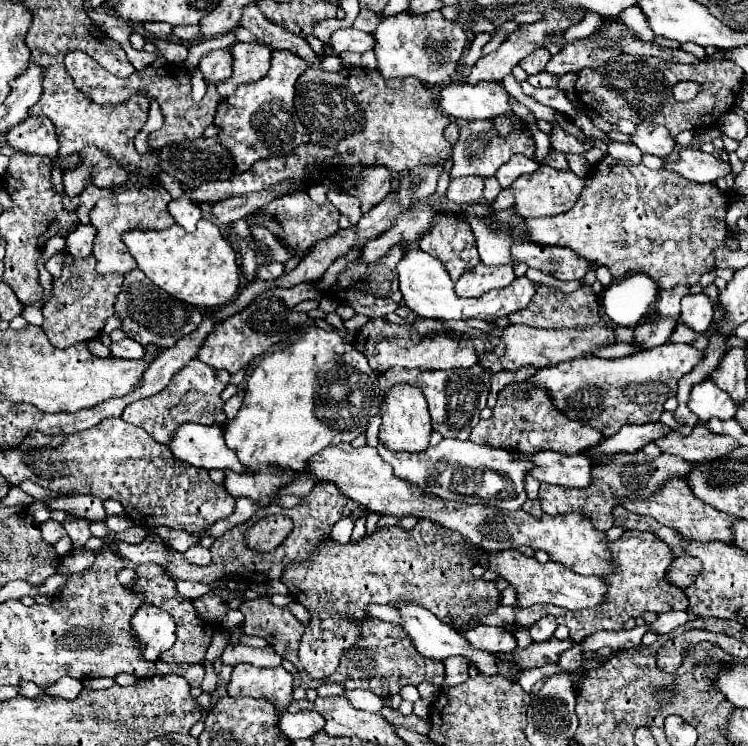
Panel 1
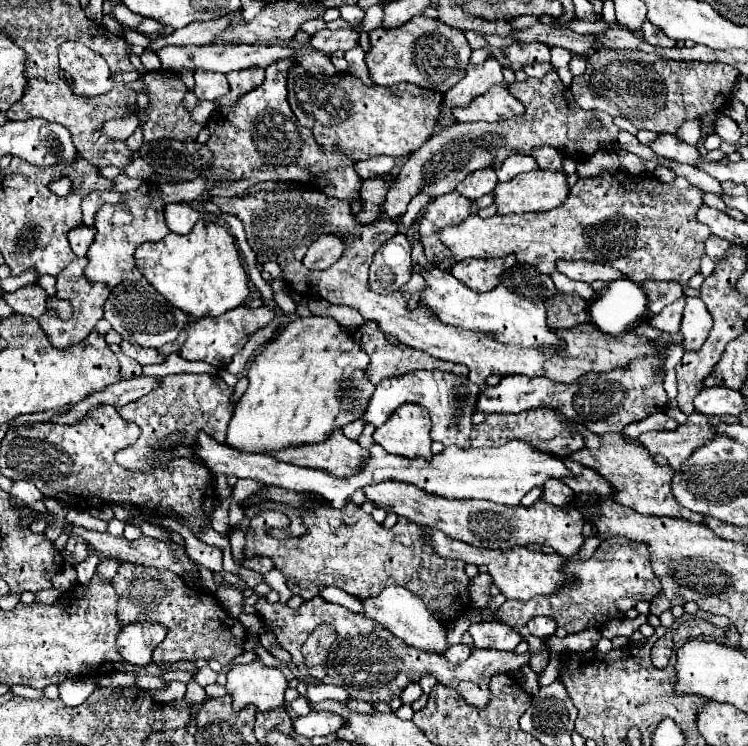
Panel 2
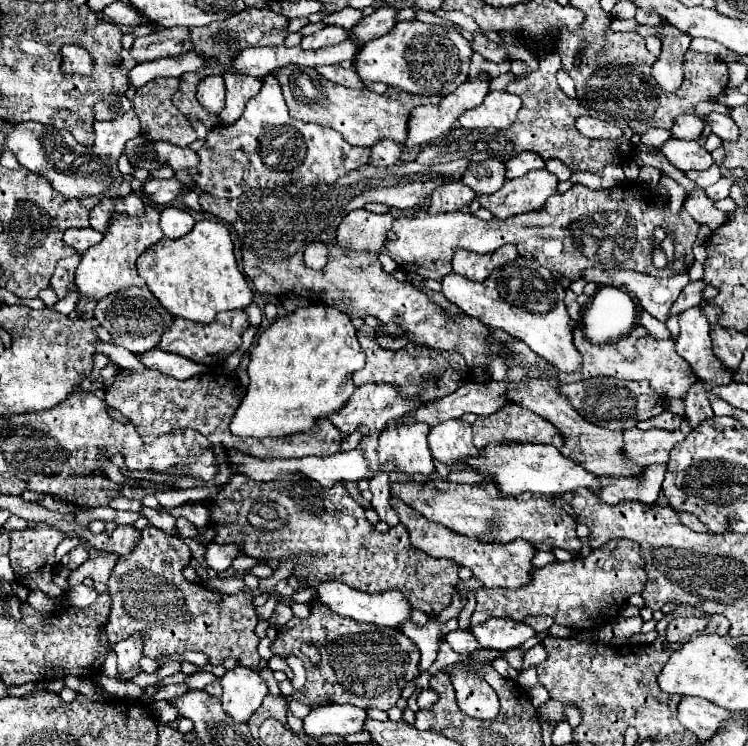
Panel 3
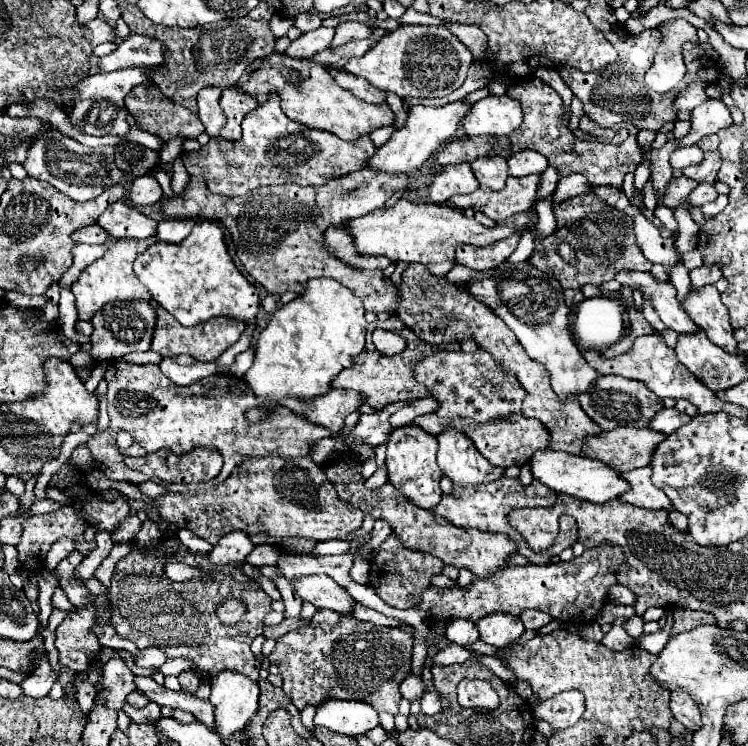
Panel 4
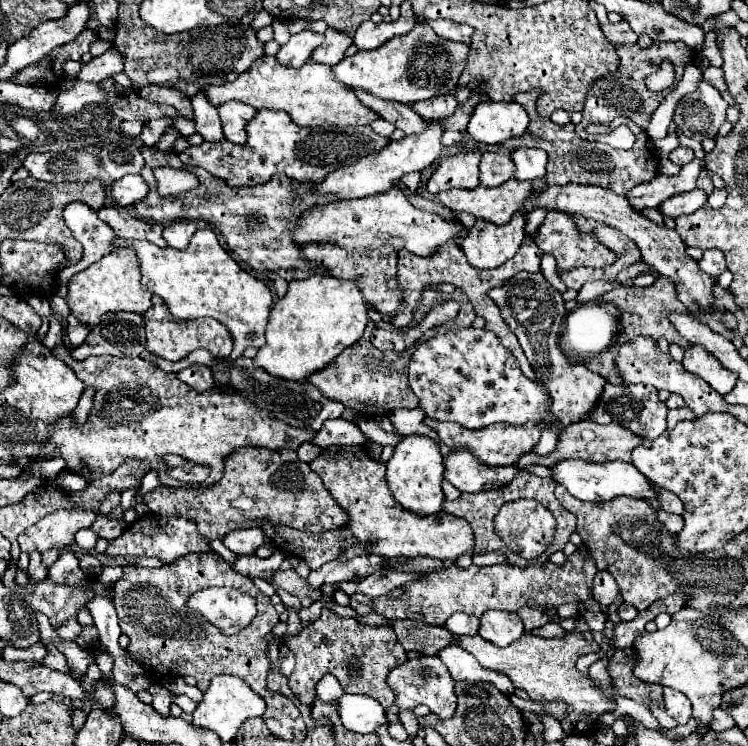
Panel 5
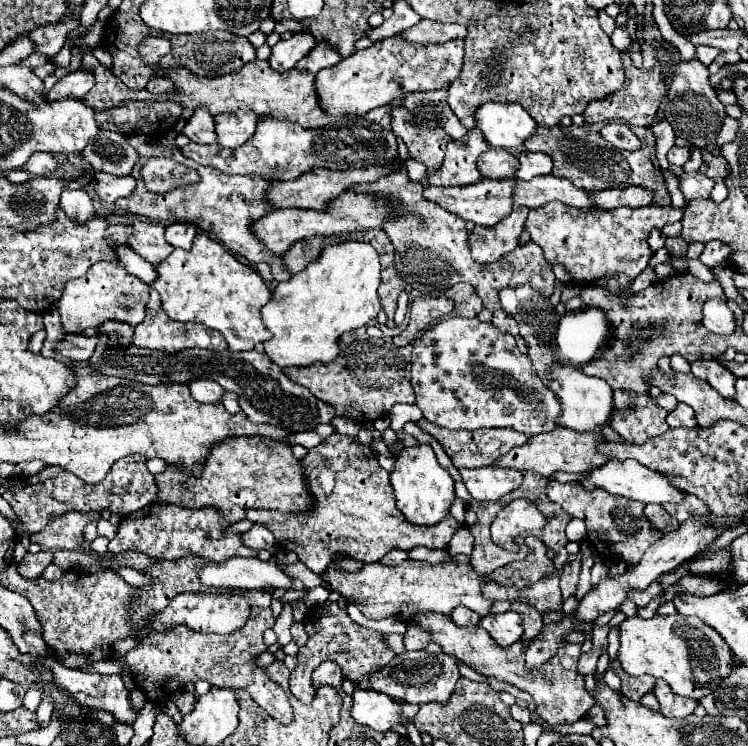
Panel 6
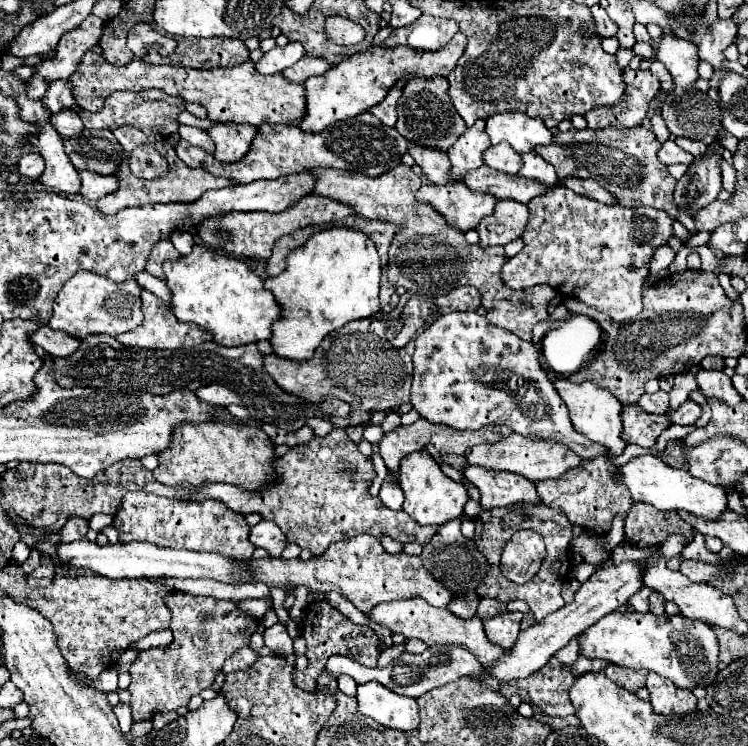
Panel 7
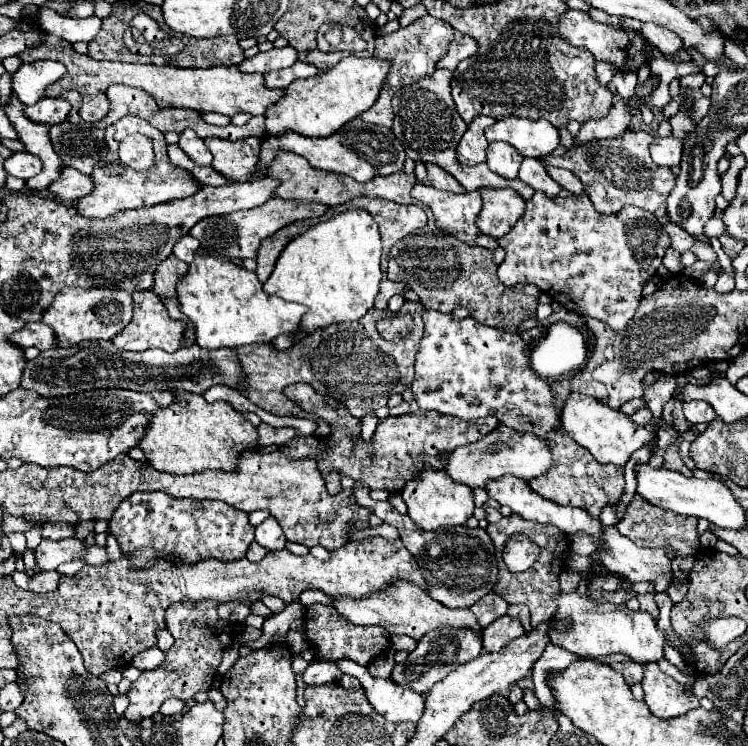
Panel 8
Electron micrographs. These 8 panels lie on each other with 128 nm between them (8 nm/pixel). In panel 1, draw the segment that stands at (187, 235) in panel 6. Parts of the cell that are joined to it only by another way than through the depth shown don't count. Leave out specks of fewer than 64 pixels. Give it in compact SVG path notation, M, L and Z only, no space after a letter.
M186 198L172 200L172 202L168 204L168 210L170 210L174 222L176 222L178 226L182 226L186 232L194 232L194 230L196 230L196 222L198 222L200 216L202 216L200 208L198 208L194 202L186 200Z

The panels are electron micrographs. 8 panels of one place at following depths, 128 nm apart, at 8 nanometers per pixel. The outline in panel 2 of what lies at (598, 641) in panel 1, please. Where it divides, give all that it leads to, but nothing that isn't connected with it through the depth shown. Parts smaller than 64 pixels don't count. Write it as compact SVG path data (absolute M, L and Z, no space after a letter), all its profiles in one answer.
M584 630L580 634L568 634L564 638L550 636L544 638L544 644L548 644L548 650L552 656L558 656L560 652L584 652L590 650L598 644L600 640L600 630Z

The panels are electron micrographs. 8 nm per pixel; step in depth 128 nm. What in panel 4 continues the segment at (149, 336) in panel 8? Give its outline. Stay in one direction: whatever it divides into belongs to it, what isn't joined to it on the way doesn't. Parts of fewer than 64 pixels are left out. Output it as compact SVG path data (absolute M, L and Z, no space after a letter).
M156 306L156 328L154 328L150 348L162 356L188 354L200 362L214 362L226 348L230 348L240 338L242 332L244 332L244 324L228 318L216 318L216 328L210 328L210 330L204 324L182 326L178 320L174 320L174 316L168 310L164 310L162 306Z

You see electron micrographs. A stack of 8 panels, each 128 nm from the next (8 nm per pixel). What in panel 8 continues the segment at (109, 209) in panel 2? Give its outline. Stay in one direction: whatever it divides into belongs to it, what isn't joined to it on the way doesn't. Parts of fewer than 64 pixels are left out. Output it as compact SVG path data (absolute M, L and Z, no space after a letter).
M76 286L62 288L54 302L44 310L42 322L54 330L56 346L70 348L82 340L110 340L114 338L132 318L132 296L116 288L90 288L82 290Z

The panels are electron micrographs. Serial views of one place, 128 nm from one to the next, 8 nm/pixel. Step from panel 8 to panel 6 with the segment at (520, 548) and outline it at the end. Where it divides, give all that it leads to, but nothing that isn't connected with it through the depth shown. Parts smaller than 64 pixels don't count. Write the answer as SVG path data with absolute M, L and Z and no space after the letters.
M528 538L526 546L532 550L524 560L510 562L502 568L496 568L492 578L502 586L516 586L526 588L534 582L538 582L544 574L550 574L554 570L552 560L546 556L546 546L542 540Z

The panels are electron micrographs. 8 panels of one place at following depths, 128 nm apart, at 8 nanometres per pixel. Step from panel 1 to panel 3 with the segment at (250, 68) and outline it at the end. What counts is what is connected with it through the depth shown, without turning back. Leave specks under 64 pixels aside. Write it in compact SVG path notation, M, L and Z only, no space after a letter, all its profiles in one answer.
M228 74L224 76L224 80L226 80L226 106L220 112L220 124L230 126L242 116L246 102L260 92L262 82L246 74Z

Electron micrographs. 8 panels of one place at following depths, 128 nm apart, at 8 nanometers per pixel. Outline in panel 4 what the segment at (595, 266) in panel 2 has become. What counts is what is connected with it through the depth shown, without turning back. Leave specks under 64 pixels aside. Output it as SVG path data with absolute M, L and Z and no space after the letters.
M620 272L616 280L624 286L642 286L644 298L652 300L654 310L660 314L660 320L666 324L666 328L678 334L696 334L700 330L682 310L676 298L676 288L670 282L656 282L650 272Z

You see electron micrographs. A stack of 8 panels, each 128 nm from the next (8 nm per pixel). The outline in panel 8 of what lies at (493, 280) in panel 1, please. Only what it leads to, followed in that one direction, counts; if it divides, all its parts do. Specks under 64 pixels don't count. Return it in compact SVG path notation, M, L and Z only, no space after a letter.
M480 188L482 212L476 220L482 234L500 238L524 214L526 202L512 188Z

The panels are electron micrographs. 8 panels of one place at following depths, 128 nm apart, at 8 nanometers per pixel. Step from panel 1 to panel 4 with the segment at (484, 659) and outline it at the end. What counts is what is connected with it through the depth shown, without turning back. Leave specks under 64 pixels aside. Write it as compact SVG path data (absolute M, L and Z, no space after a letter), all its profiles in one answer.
M300 576L288 582L302 600L312 602L316 608L330 608L340 614L350 614L354 598L330 576Z

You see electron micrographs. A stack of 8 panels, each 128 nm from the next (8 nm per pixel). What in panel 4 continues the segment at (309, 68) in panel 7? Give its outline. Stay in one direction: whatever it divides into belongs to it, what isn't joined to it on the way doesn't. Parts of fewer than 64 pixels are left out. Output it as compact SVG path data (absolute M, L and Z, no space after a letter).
M340 22L336 26L336 34L334 34L334 40L332 40L330 48L344 46L350 40L360 40L360 38L370 36L370 34L372 34L372 28L366 26L366 24L360 24L360 22Z

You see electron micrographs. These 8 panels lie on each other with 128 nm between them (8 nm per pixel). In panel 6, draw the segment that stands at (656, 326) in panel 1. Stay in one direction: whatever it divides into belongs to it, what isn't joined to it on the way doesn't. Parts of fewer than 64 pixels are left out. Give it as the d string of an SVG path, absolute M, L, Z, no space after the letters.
M710 240L710 242L706 242L704 252L700 254L700 262L704 262L706 266L712 268L712 266L724 262L730 254L732 254L732 248L728 248L726 242L722 242L722 240Z

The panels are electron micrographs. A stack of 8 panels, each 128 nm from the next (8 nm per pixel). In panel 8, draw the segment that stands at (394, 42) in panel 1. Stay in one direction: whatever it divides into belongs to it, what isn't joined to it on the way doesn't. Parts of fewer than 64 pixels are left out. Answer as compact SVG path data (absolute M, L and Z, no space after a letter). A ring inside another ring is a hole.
M454 32L454 40L450 42L448 54L438 62L438 68L448 68L454 70L462 60L474 56L478 52L478 42L472 36ZM348 56L342 58L332 70L320 72L314 78L294 80L286 88L286 94L266 110L266 134L280 136L286 130L292 130L310 138L332 136L346 122L358 118L376 102L388 68L390 64L386 60Z

